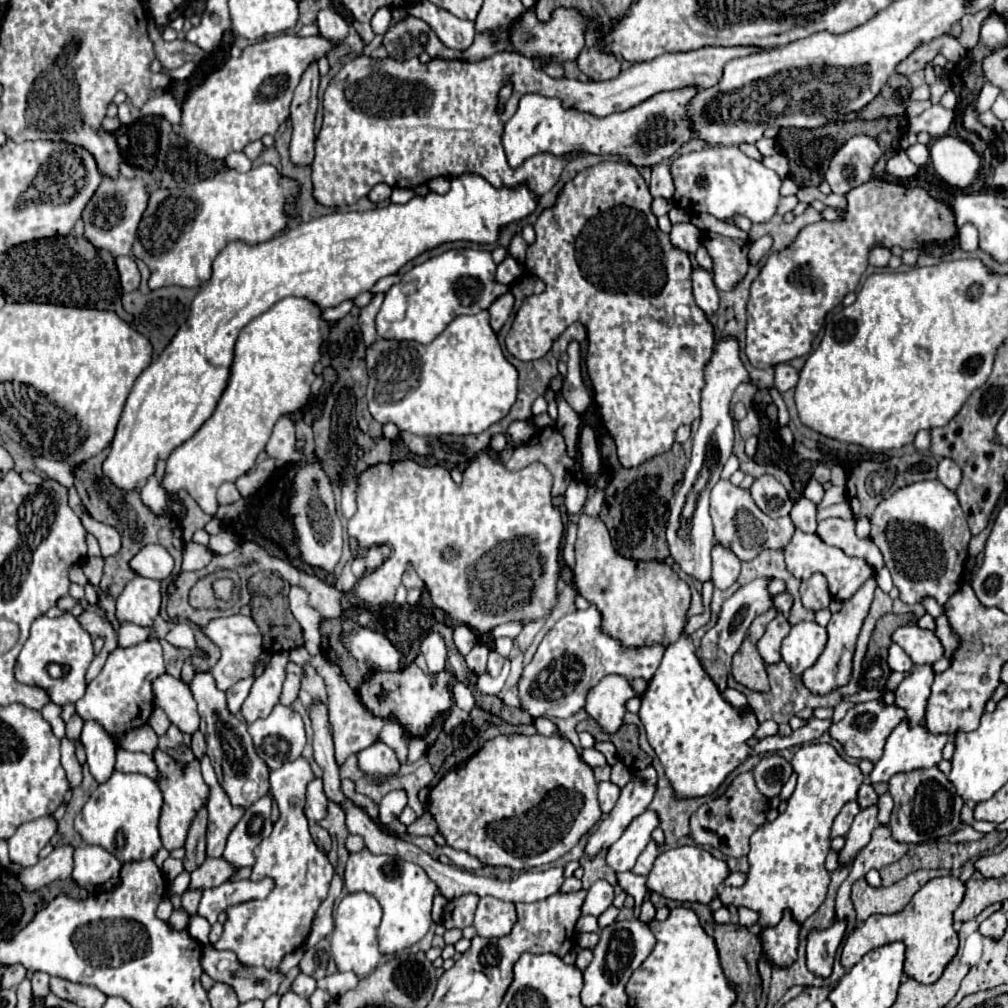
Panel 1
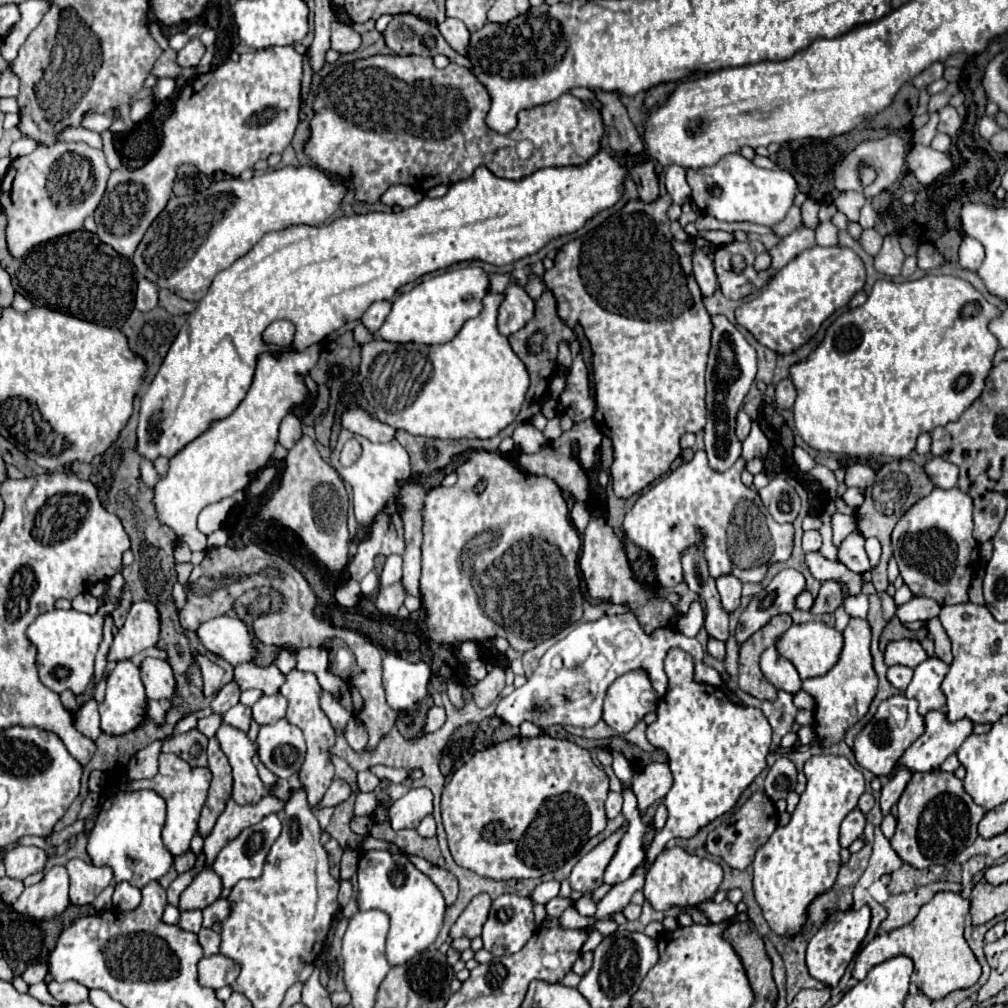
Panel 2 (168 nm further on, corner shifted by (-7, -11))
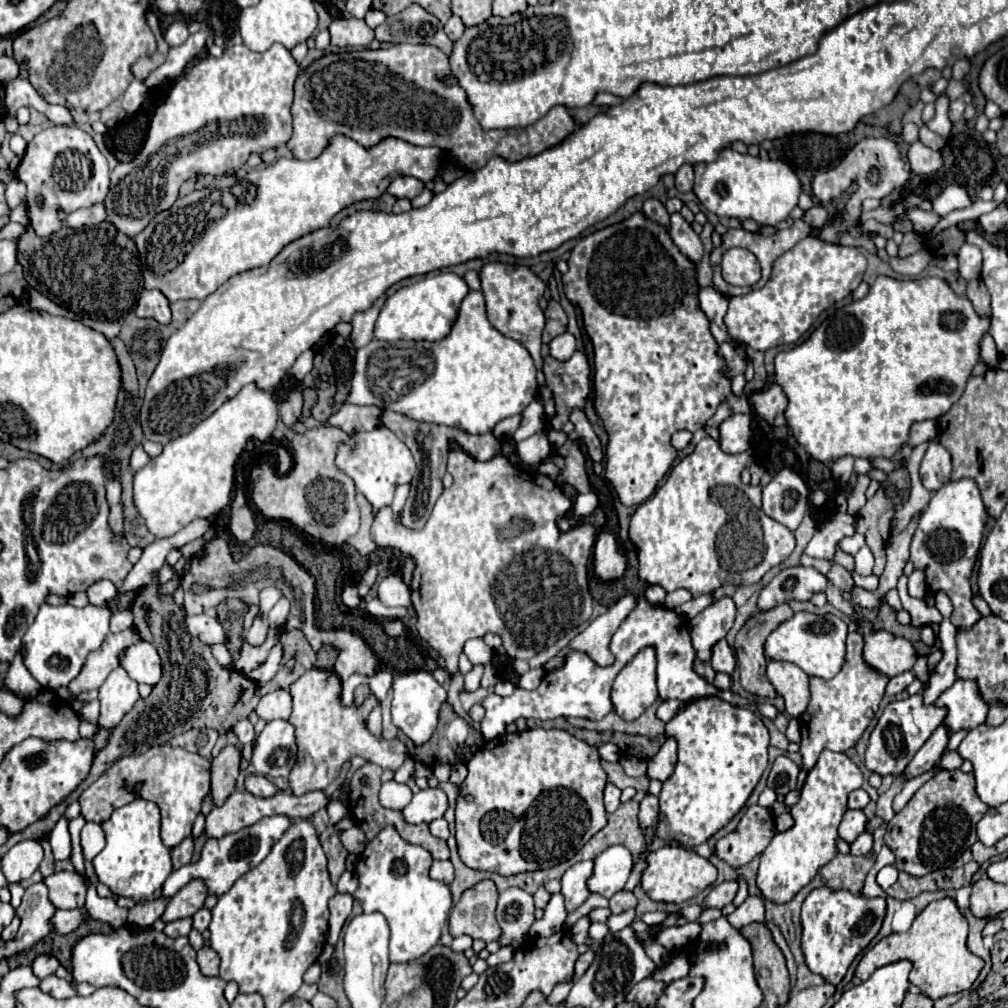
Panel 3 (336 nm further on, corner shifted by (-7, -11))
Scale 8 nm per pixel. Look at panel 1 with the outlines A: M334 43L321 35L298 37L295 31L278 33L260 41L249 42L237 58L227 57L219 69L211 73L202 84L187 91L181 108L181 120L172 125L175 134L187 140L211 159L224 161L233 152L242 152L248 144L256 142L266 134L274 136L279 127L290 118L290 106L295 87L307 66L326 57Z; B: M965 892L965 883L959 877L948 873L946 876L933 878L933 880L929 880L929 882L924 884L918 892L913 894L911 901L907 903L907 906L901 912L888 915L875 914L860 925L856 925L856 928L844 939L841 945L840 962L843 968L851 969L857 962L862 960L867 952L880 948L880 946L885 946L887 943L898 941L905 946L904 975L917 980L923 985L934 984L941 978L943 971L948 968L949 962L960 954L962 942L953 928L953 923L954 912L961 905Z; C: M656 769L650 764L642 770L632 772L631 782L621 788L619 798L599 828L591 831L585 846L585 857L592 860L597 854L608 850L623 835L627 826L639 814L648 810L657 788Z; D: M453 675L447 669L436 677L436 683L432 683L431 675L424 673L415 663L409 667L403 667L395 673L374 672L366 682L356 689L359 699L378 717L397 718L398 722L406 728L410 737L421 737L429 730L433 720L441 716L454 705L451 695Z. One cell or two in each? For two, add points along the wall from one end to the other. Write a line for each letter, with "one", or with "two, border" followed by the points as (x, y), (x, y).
A: one
B: one
C: one
D: one

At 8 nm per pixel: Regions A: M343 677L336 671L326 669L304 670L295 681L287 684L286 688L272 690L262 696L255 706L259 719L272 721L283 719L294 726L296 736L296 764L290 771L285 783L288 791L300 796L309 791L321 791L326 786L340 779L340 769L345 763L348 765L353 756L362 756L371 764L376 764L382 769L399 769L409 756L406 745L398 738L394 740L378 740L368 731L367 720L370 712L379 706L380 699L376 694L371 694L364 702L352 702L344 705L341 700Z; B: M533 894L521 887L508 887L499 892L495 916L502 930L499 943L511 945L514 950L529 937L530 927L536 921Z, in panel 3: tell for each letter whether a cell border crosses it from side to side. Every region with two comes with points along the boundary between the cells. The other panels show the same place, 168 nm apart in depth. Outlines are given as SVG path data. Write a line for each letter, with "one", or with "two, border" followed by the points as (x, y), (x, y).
A: two, border (285, 689), (289, 692), (292, 699), (292, 709), (287, 720)
B: one

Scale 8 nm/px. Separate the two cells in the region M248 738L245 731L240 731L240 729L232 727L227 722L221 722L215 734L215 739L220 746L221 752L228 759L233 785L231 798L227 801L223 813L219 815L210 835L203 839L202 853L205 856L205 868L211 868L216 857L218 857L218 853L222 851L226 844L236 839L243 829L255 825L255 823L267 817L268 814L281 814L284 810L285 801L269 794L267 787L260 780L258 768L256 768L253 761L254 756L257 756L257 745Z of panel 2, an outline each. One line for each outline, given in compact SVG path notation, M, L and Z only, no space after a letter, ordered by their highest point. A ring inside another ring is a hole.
M221 722L215 734L217 744L231 768L231 799L242 806L256 804L269 794L253 761L254 756L257 756L257 745L248 738L245 731L240 731L227 722Z
M266 794L256 804L244 806L237 805L236 801L230 798L214 824L214 829L206 839L203 839L202 853L205 856L205 868L211 868L218 853L226 844L236 839L243 829L255 825L268 814L281 814L284 806L285 801L271 794Z

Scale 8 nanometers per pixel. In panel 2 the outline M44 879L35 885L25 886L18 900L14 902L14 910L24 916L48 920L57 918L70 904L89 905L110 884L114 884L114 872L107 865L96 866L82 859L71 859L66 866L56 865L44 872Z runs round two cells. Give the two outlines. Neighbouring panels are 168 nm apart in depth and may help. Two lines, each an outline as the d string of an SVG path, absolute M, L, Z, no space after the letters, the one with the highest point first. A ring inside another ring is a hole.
M71 859L66 864L69 876L71 904L89 905L110 884L114 884L114 872L107 865L96 866L82 859Z
M56 865L48 869L43 878L35 885L25 886L13 904L16 912L48 920L57 918L71 904L66 866Z

